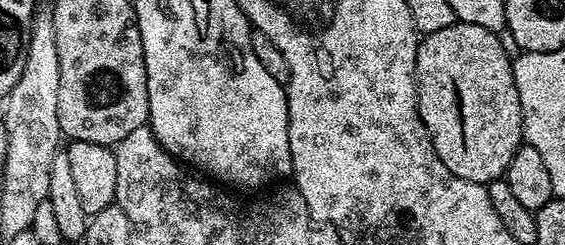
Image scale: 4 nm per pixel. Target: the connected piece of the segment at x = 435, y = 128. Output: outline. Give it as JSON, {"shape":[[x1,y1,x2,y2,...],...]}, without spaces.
{"shape":[[454,22,443,30,428,33,418,43,415,74,417,75,417,109,419,118,429,131,435,154,459,178,488,186,492,180,504,177,511,158,523,143,523,110,519,90,515,90,513,60,501,45,502,37,483,26]]}

